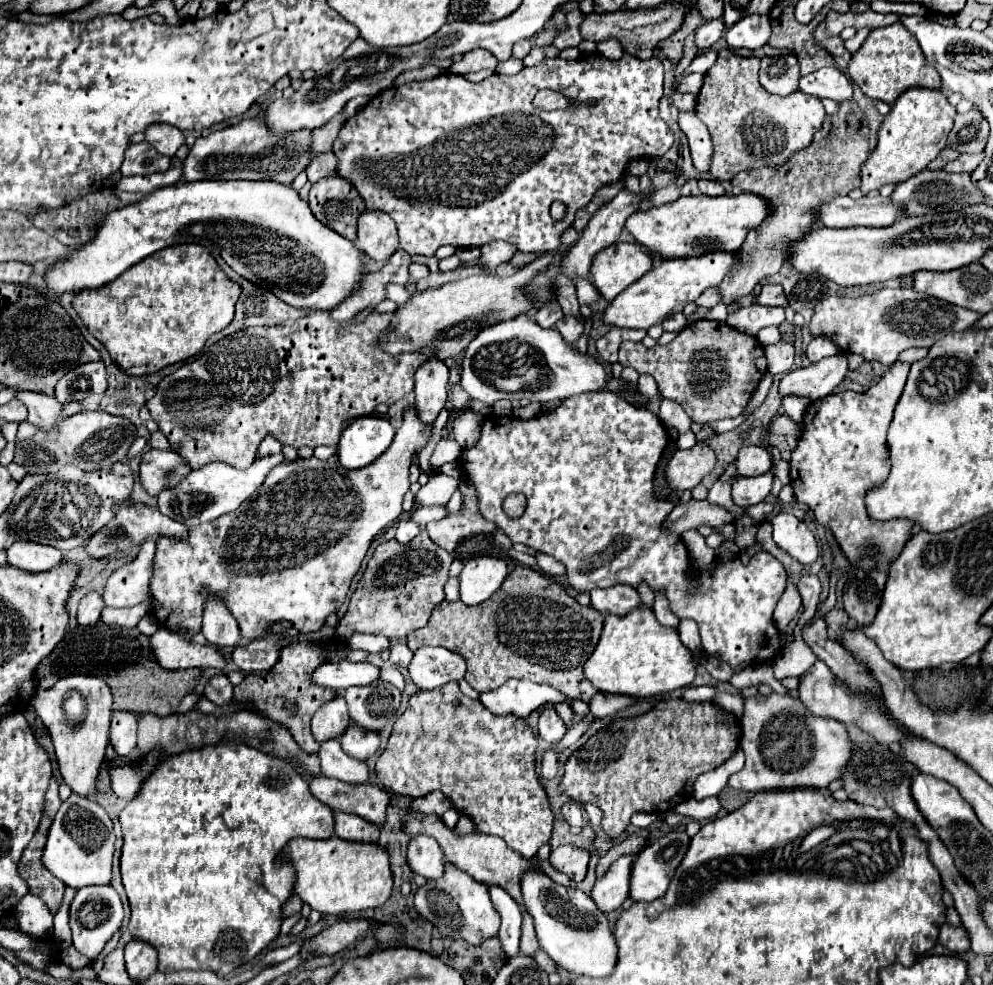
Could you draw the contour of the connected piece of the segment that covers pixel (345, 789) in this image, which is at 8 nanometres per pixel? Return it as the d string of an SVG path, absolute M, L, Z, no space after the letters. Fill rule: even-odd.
M317 776L311 780L309 790L321 802L325 802L333 812L353 812L369 822L383 824L385 810L391 796L381 786L373 784L347 784L341 780Z

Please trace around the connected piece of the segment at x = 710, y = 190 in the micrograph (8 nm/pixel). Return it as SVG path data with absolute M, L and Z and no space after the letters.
M699 180L699 190L701 190L701 194L709 194L709 196L725 194L725 188L717 180Z

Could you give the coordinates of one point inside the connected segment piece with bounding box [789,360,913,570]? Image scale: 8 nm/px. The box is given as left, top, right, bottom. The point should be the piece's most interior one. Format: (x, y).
(842, 452)

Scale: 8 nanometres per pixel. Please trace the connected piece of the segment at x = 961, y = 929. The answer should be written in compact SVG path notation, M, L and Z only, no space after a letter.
M943 924L939 930L939 942L949 948L951 952L963 954L971 950L971 940L969 940L969 932L965 926L951 926L951 924Z

